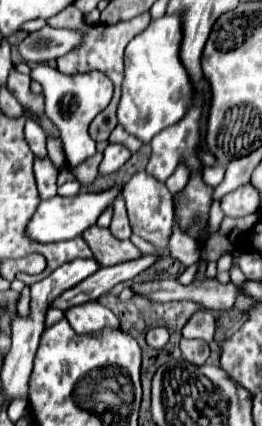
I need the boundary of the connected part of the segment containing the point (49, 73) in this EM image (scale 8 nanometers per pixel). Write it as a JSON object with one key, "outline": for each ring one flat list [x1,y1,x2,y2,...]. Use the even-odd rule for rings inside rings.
{"outline":[[39,64,31,70,31,80,39,82,43,86,45,96,45,116,53,122,53,126,59,130,59,136,63,140,65,158,69,162,69,168,79,166,89,156,95,154,95,140,89,136,89,124,91,120,109,106,113,96,113,84,109,78,101,72,89,72,89,74,61,74,55,70,55,66]]}

